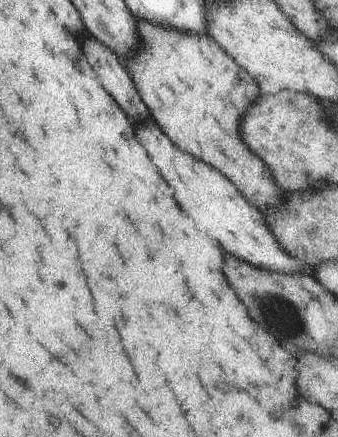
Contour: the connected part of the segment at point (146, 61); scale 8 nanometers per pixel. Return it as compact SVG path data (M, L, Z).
M135 18L137 34L140 38L138 48L124 60L127 74L131 76L139 98L149 108L151 118L159 124L159 128L167 134L167 138L183 148L187 154L211 164L223 176L227 176L237 190L245 196L245 200L255 208L269 208L279 202L279 188L273 184L271 174L255 154L247 150L247 146L239 140L237 122L239 112L247 108L247 104L257 96L258 85L252 76L247 74L209 34L193 34L186 31L175 31Z

